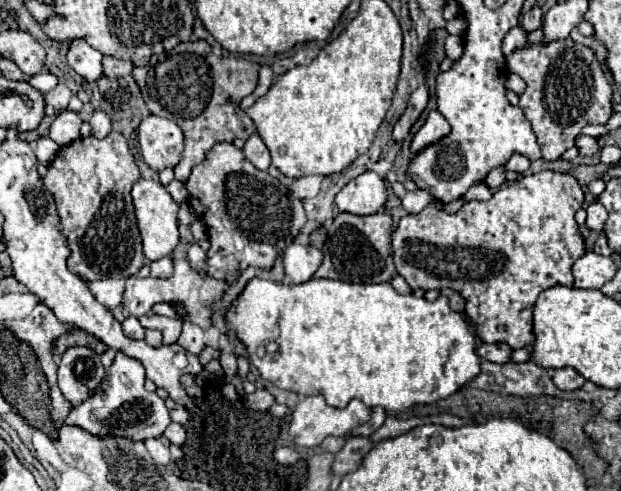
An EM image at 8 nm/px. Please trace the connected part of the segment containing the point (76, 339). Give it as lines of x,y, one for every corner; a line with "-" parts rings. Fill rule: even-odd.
72,329
68,333
64,333
56,345
54,345
54,353
60,357
68,347
76,347
76,345
84,345
84,347
90,347
94,349
96,353
104,353
108,347
104,347
104,343
100,343
100,339
96,339
94,335
88,335
86,331
80,331
80,329

